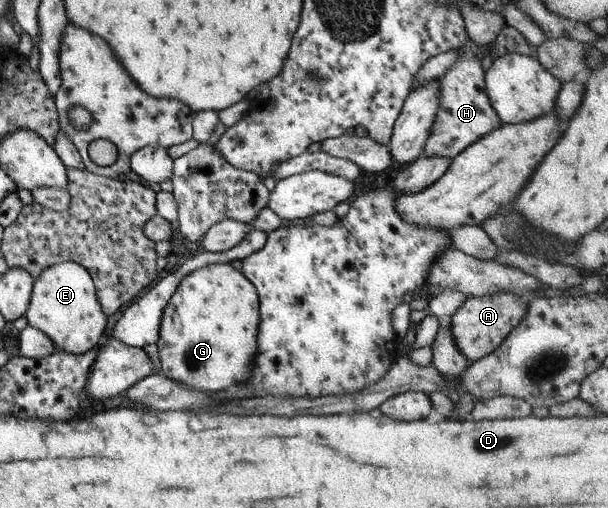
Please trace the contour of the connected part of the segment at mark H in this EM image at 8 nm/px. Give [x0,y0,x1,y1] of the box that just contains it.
[423,39,502,160]

